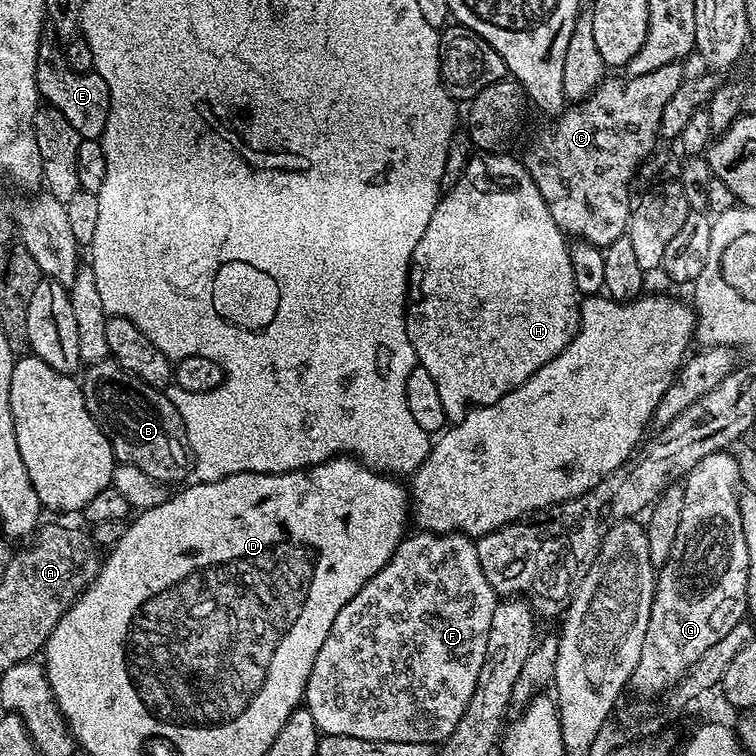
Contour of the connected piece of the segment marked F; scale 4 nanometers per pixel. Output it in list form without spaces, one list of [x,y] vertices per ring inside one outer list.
[[[420,530],[415,534],[417,536],[405,535],[400,541],[386,566],[378,570],[378,582],[362,586],[362,590],[358,590],[358,594],[354,594],[354,598],[350,598],[350,602],[342,606],[338,618],[334,618],[334,626],[330,626],[330,634],[326,634],[326,642],[322,642],[322,650],[318,650],[318,658],[314,660],[304,691],[303,703],[313,715],[321,733],[393,742],[422,742],[436,746],[447,736],[454,734],[454,726],[458,726],[458,718],[462,718],[470,702],[470,694],[474,694],[474,686],[478,686],[478,674],[482,670],[482,662],[486,658],[486,642],[490,638],[490,618],[494,618],[498,597],[490,582],[486,582],[486,574],[482,574],[482,562],[478,562],[476,540],[462,532]]]

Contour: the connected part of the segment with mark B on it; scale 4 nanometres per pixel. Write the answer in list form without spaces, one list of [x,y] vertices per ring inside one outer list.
[[[111,358],[87,365],[83,369],[83,376],[82,387],[86,406],[104,431],[111,434],[112,453],[116,455],[119,463],[138,466],[144,474],[165,486],[172,486],[175,480],[180,480],[187,474],[188,464],[190,465],[190,445],[186,438],[184,419],[178,414],[175,399],[172,396],[168,397],[167,391],[142,382],[142,378],[138,378]]]

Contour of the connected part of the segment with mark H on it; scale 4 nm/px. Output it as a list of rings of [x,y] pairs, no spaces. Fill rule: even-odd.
[[[476,154],[469,159],[462,178],[458,178],[458,186],[443,193],[436,203],[434,214],[430,214],[430,223],[426,226],[426,234],[422,234],[418,246],[414,246],[412,267],[408,269],[408,299],[404,317],[411,348],[416,351],[419,367],[424,368],[430,378],[434,378],[434,386],[438,386],[438,395],[442,398],[442,410],[446,410],[452,422],[464,420],[469,410],[498,402],[498,398],[525,384],[534,373],[542,370],[542,366],[546,366],[546,362],[562,354],[564,347],[580,331],[581,301],[574,286],[574,270],[570,270],[566,234],[554,222],[548,203],[542,198],[523,163],[519,159],[511,160],[508,156],[500,155]]]

